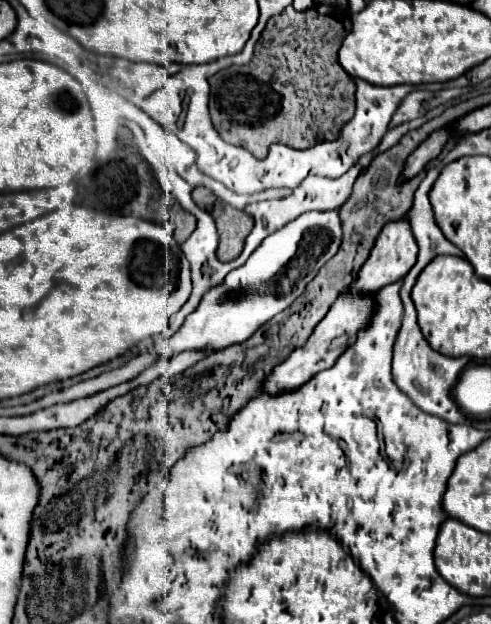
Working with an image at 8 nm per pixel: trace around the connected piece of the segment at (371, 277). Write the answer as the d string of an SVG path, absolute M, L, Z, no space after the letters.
M408 218L388 222L384 226L384 230L380 232L380 236L376 238L372 254L370 254L368 262L364 262L354 286L364 286L364 290L380 290L386 284L396 282L396 278L404 278L404 274L408 274L408 270L414 266L416 254L418 254L418 244L412 234L412 226L410 226Z

